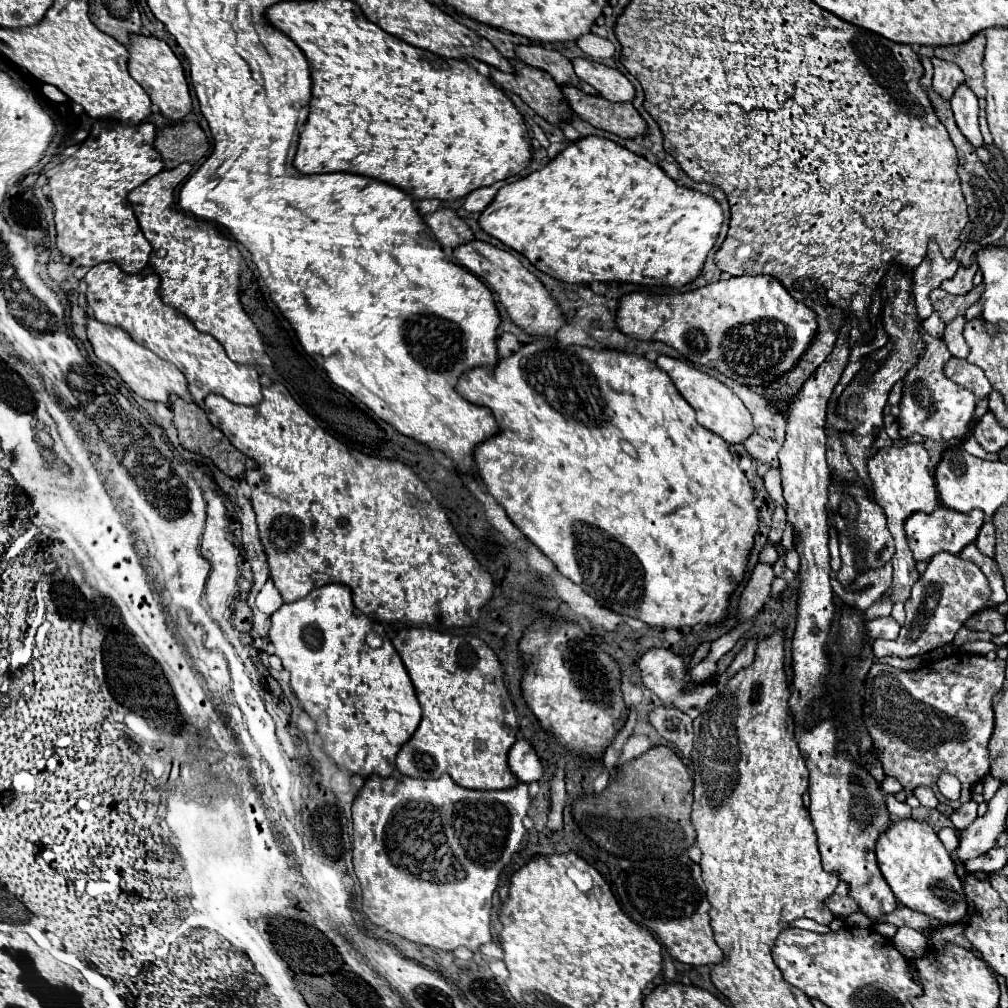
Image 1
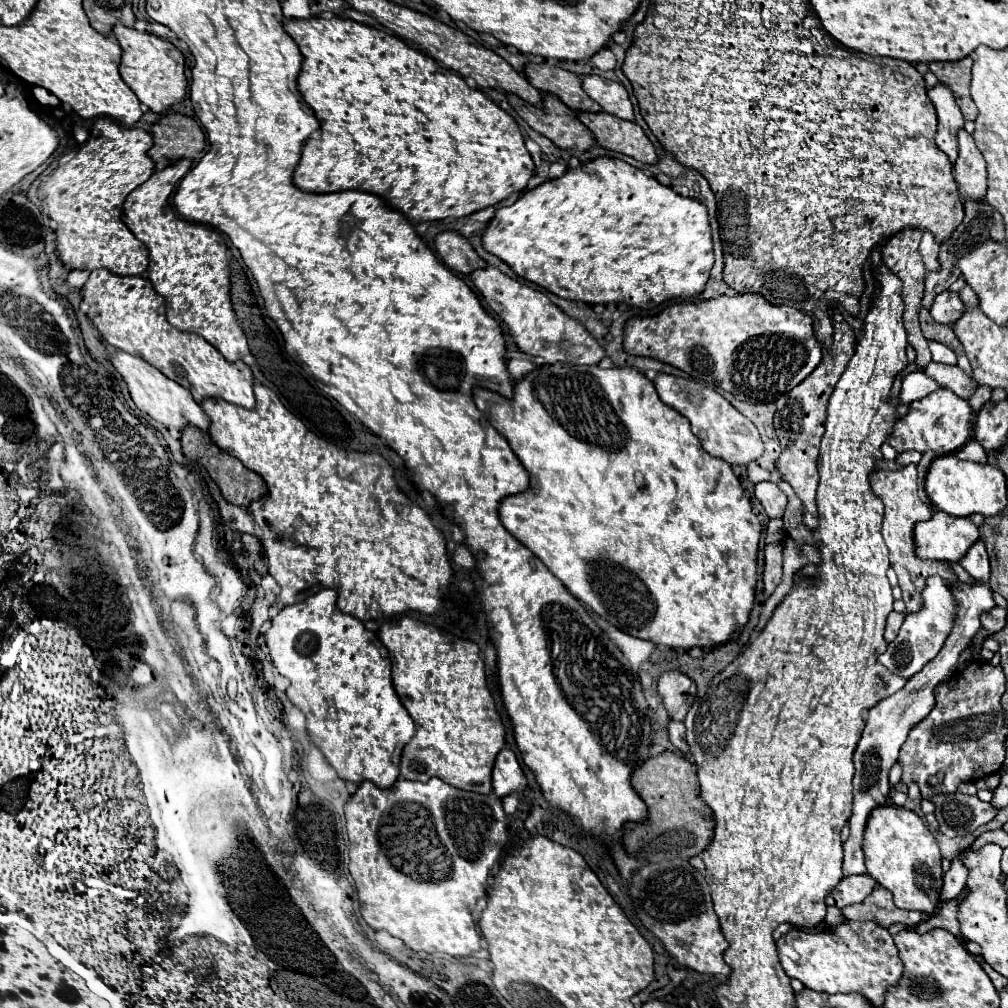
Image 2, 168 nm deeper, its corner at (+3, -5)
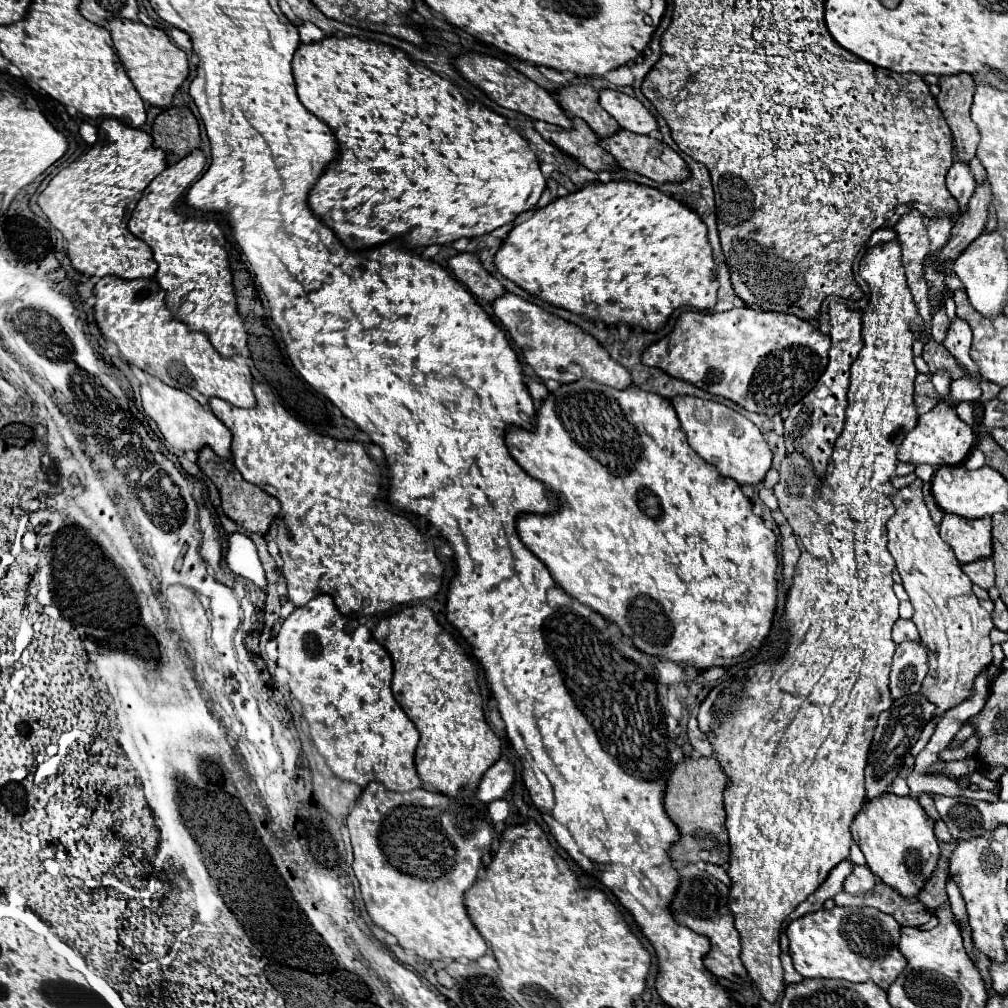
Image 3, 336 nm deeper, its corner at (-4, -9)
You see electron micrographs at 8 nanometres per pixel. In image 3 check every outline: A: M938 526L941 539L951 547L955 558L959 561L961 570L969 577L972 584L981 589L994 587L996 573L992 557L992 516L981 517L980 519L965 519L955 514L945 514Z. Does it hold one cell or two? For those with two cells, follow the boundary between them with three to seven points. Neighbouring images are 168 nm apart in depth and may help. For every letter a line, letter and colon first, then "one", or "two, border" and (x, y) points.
A: two, border (989, 558), (983, 557), (962, 564)

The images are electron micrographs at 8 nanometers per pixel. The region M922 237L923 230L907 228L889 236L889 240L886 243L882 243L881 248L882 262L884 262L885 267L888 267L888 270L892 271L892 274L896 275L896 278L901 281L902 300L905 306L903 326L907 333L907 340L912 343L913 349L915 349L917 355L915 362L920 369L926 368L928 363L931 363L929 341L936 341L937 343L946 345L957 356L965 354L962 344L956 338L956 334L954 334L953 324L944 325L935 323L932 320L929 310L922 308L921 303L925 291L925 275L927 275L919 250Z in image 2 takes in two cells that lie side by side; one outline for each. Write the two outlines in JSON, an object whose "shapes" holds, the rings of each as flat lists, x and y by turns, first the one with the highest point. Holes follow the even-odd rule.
{"shapes":[[[907,228,889,236,889,240,886,243,882,243,881,248,882,262,884,262,885,267,888,267,888,270,892,271,892,274,896,275,896,278,901,281,902,300,905,306,903,326,907,333,907,340,912,343,913,349,915,349,917,355,915,362,920,369,926,368,928,363,931,363,929,342,922,335,919,322,919,313,922,308,921,303,925,291,925,275,927,275,919,250,922,237,923,230]],[[921,308,919,313,919,322,922,335,924,335,928,342,936,341,937,343,946,345,957,356,965,354,962,344,956,338,956,334,954,334,953,324,944,325,935,323,929,310,924,308]]]}

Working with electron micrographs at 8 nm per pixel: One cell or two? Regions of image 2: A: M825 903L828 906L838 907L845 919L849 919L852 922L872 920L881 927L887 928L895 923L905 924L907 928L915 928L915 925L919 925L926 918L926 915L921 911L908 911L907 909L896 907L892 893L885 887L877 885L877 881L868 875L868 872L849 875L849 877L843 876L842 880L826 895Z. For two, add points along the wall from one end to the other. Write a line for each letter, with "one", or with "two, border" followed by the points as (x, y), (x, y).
A: two, border (877, 885), (866, 897), (840, 909)

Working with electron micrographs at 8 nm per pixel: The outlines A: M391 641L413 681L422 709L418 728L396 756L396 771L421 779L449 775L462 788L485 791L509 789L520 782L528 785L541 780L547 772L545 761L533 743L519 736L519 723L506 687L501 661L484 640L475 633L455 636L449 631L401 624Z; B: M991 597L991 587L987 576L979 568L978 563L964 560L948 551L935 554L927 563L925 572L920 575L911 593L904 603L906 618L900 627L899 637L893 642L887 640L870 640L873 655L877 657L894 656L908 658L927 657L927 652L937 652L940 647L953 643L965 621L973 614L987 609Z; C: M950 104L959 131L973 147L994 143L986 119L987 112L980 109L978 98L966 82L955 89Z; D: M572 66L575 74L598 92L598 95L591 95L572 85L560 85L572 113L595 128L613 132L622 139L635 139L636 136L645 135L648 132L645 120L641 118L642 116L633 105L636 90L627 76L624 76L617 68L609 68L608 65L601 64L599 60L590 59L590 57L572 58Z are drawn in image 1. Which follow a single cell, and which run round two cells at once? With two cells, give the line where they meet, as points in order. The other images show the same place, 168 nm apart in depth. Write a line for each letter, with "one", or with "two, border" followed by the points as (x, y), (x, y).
A: two, border (519, 736), (507, 754), (507, 765), (519, 782)
B: one
C: two, border (980, 109), (978, 111), (978, 130), (984, 142)
D: two, border (598, 95), (602, 95), (609, 101), (631, 101)

